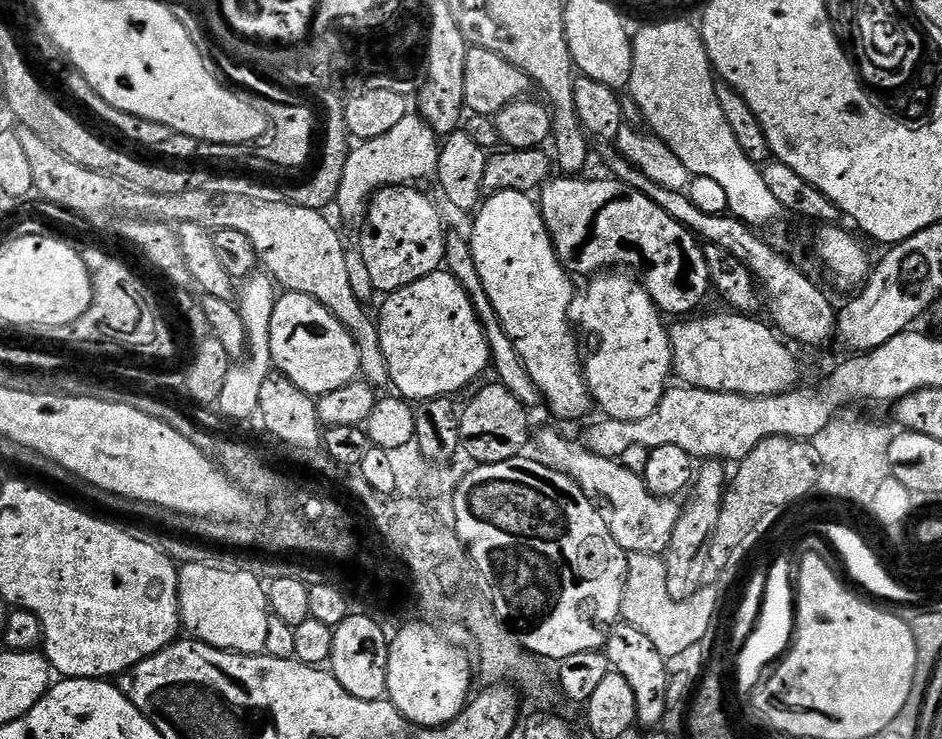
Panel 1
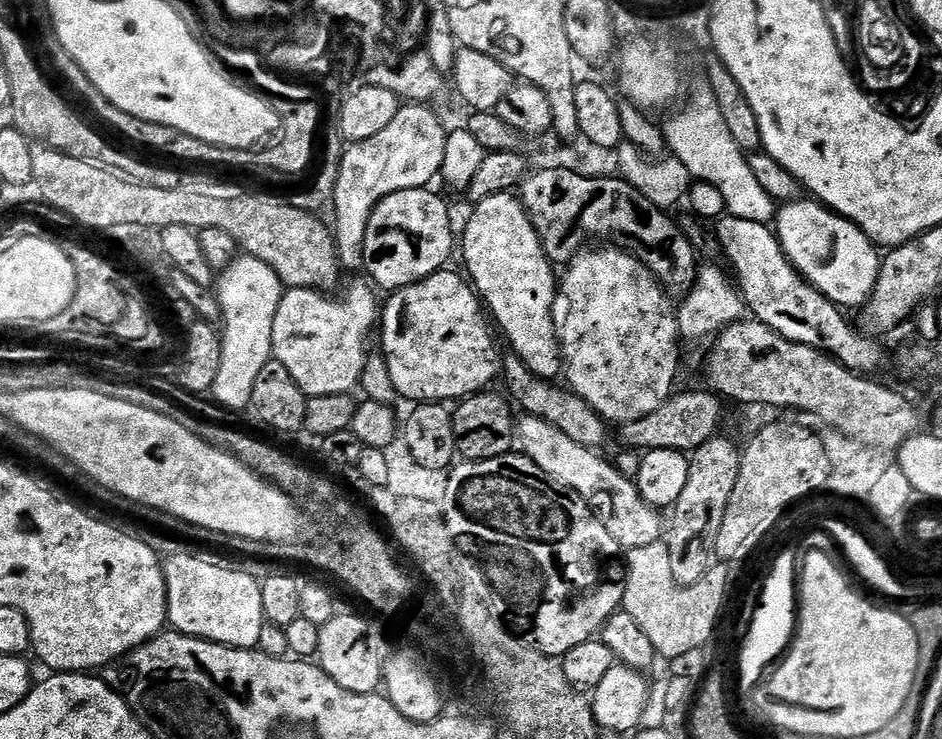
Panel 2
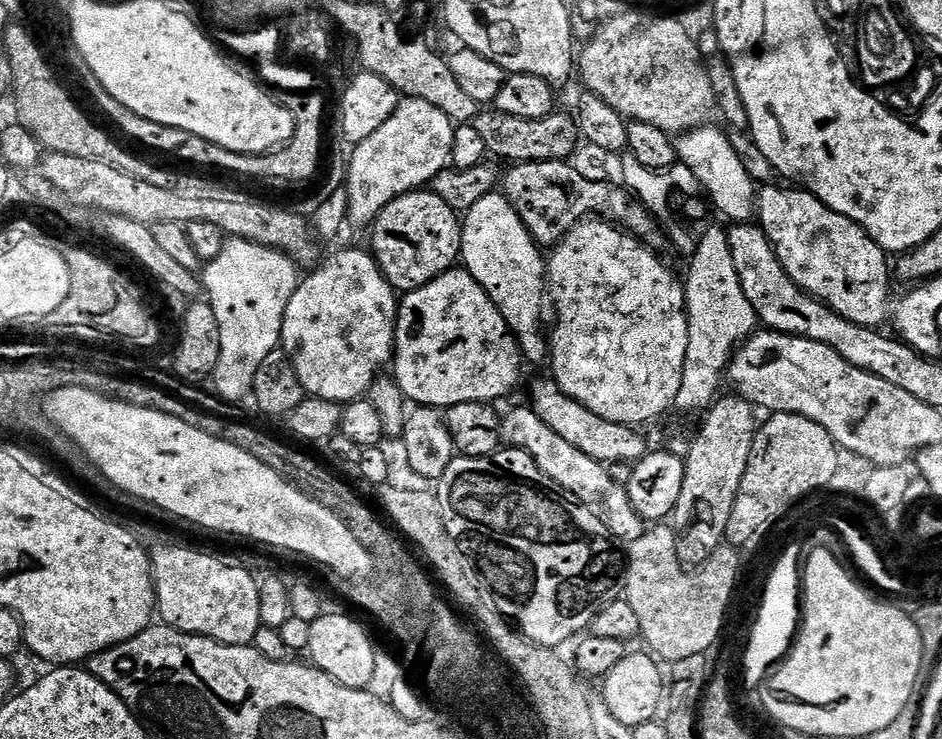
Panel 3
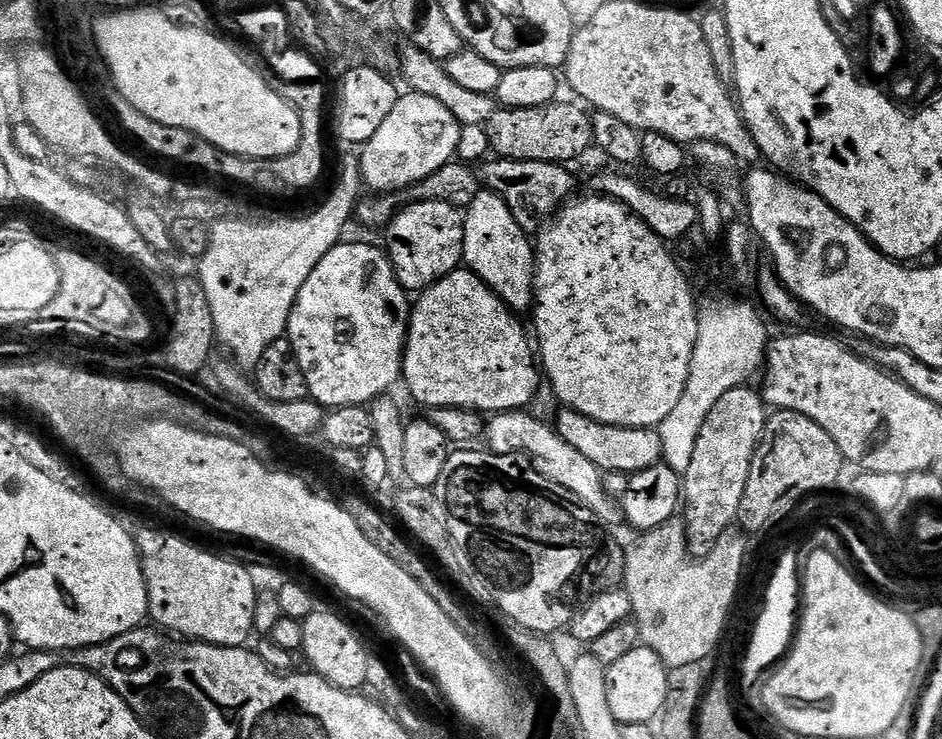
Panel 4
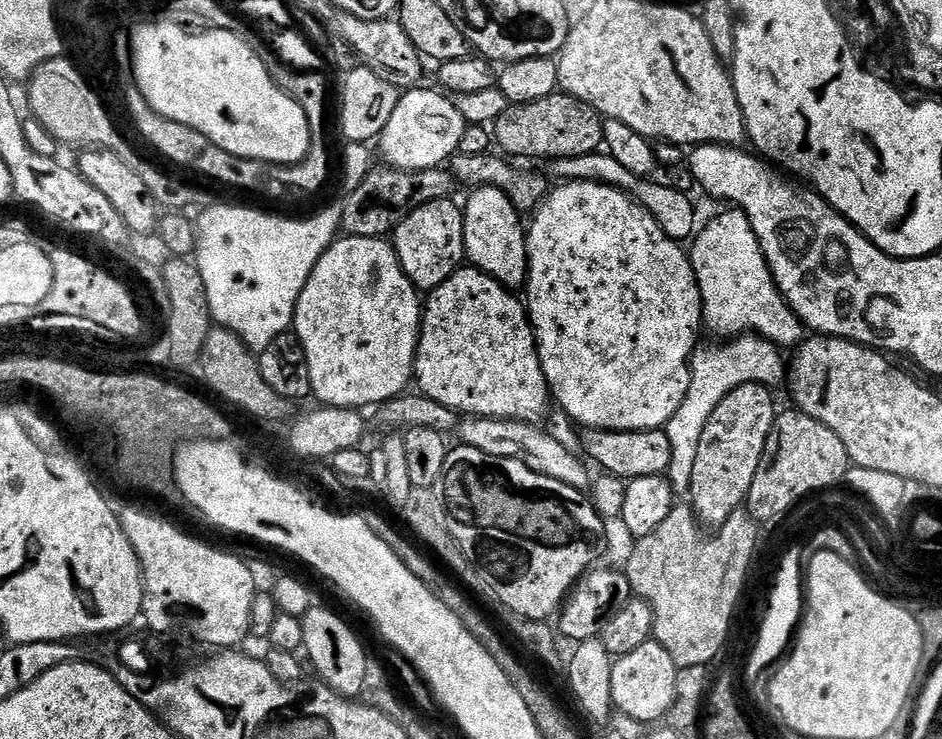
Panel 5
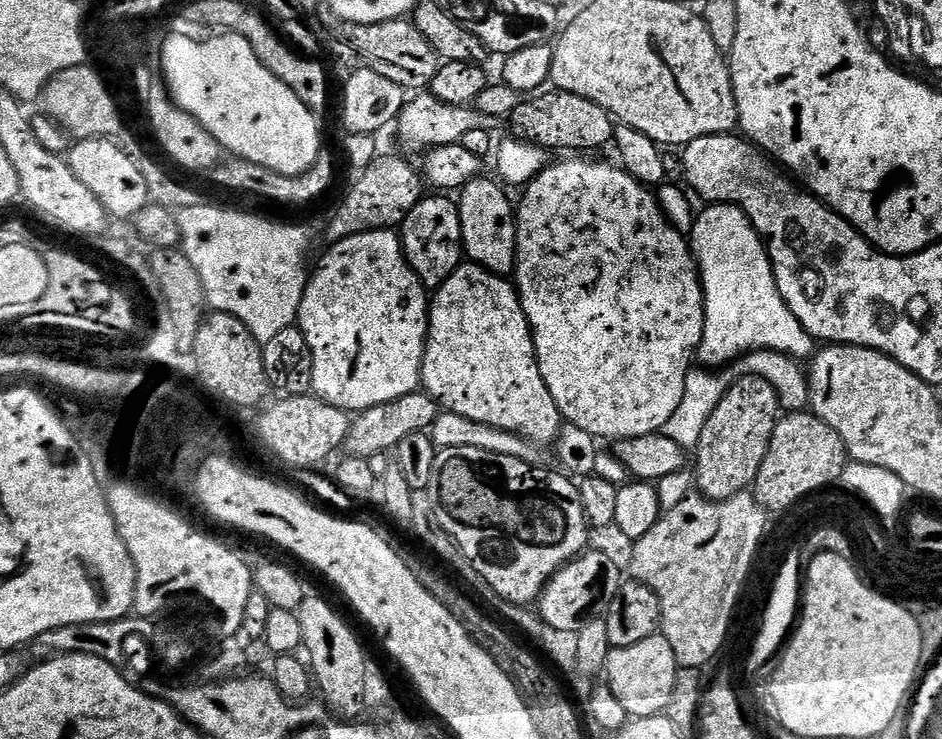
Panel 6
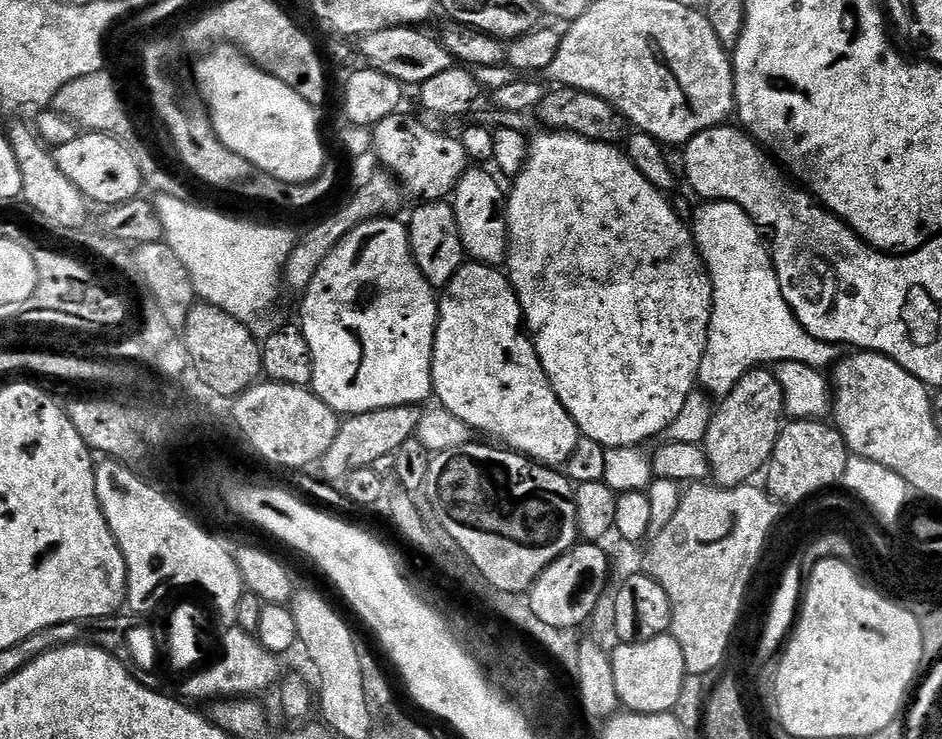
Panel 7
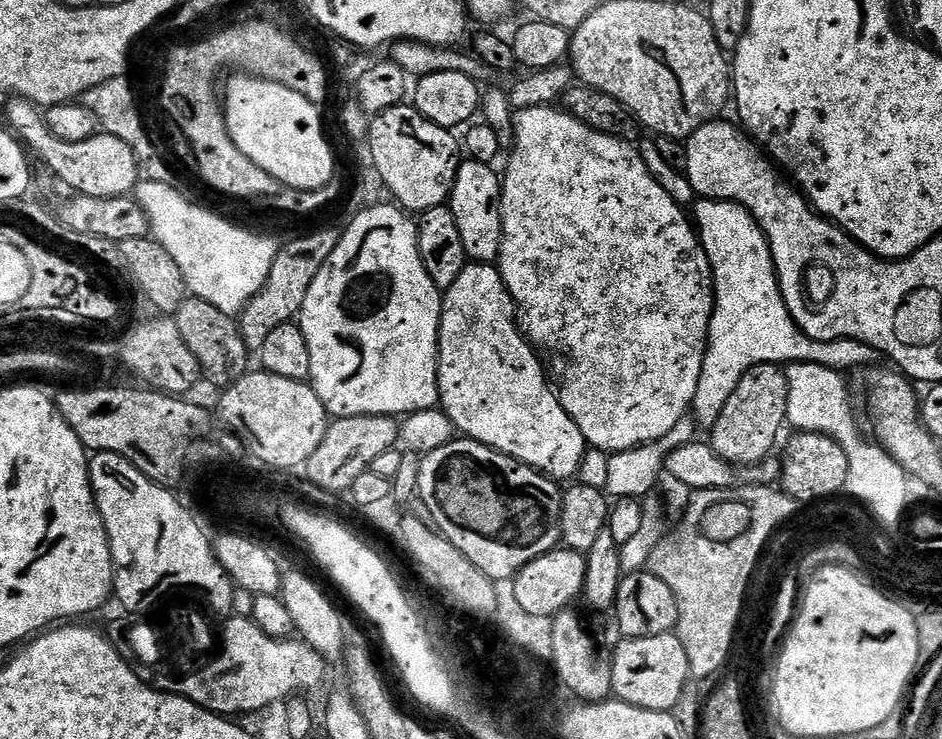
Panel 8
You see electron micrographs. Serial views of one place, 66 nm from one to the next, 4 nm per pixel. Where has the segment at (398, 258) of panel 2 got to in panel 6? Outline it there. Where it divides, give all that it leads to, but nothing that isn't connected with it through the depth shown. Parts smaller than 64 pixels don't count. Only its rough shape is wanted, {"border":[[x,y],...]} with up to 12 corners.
{"border":[[428,194],[398,229],[404,257],[435,290],[462,263],[455,199]]}

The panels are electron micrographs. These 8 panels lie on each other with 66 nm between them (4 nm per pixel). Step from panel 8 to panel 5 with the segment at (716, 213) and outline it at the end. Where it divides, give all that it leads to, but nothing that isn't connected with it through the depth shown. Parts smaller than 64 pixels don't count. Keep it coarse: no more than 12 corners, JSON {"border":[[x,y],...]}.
{"border":[[720,212],[691,241],[716,338],[805,339],[750,218]]}

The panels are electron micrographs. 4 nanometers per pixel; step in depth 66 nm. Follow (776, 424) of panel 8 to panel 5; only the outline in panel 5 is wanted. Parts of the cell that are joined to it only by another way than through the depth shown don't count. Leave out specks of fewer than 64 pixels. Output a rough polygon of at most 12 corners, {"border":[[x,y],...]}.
{"border":[[762,384],[730,390],[687,490],[705,529],[747,501],[778,415]]}

